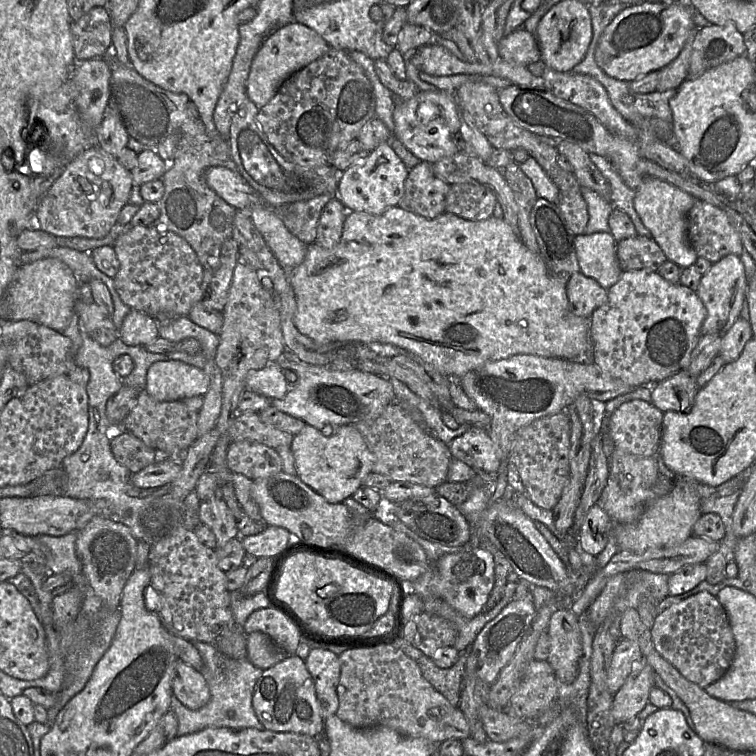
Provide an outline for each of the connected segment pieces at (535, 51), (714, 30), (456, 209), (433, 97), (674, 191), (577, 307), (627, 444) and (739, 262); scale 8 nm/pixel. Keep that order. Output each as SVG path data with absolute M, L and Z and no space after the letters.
M516 29L500 39L498 55L509 63L528 66L540 60L540 49L536 37L531 32Z
M709 24L696 33L689 64L688 77L705 71L746 53L744 36L734 25Z
M477 182L451 184L445 212L466 220L486 220L493 216L496 202L495 194Z
M420 90L393 111L393 135L418 159L431 164L456 154L459 149L452 140L453 133L460 130L458 104L454 93L441 90Z
M644 176L635 191L634 207L641 221L651 232L652 238L661 247L667 260L676 263L680 268L695 264L698 258L686 236L687 214L695 200L684 190L651 176Z
M581 271L568 277L566 293L571 311L579 317L591 317L608 300L608 289Z
M631 400L615 409L608 421L614 447L638 456L658 456L664 412L653 403Z
M727 255L702 275L697 295L703 302L707 316L701 326L701 335L724 335L740 317L742 308L746 304L748 280L745 275L743 260L736 255Z

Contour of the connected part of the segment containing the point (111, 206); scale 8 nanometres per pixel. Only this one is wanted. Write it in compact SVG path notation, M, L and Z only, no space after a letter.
M94 145L69 162L40 200L36 225L56 237L101 239L118 227L121 209L128 204L133 179L112 155Z

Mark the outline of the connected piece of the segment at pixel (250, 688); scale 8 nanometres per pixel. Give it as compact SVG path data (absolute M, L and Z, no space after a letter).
M201 641L190 642L193 642L202 655L204 666L201 673L207 681L211 693L210 701L201 710L195 712L198 718L194 718L194 722L191 723L199 723L203 727L264 730L252 705L255 685L263 670L253 665L248 659L235 660L224 656L214 644L201 643Z

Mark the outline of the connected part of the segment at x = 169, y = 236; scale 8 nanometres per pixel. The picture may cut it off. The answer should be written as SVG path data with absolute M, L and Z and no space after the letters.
M122 226L113 249L120 264L114 286L131 310L144 312L160 323L188 316L192 307L202 301L204 269L194 250L179 235L154 226Z

